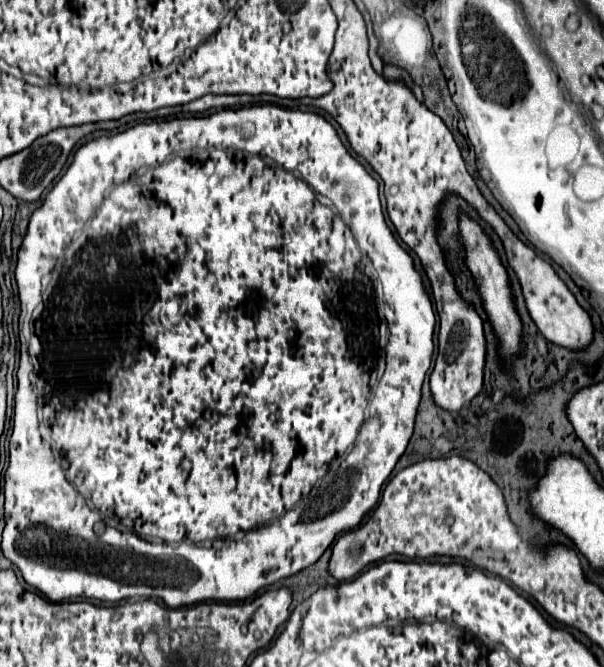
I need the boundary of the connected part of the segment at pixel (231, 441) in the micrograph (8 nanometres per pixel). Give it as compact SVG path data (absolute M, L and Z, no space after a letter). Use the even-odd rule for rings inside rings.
M263 104L263 105L248 105L248 106L243 106L243 107L239 107L239 108L227 108L227 109L223 109L223 110L220 110L220 112L216 112L216 114L212 114L212 116L208 116L208 118L174 118L174 120L163 120L163 121L159 121L159 122L158 122L158 121L152 121L152 122L149 122L149 123L148 123L148 124L147 124L147 122L142 122L142 123L138 123L138 124L136 124L136 125L135 125L135 126L132 126L132 127L131 127L131 128L128 128L128 130L124 130L124 132L120 132L120 134L116 134L116 136L110 136L110 138L106 138L106 136L104 136L104 138L96 138L96 140L92 140L92 142L88 142L88 144L84 144L84 146L82 146L82 148L78 148L78 152L76 152L76 154L74 154L74 162L72 162L72 164L70 164L70 168L68 168L68 170L66 170L66 174L64 174L64 176L62 176L62 178L60 178L60 180L58 180L58 184L56 184L56 186L54 186L54 188L52 188L52 190L50 190L50 194L48 194L48 196L46 196L46 200L44 200L44 204L42 204L42 206L40 206L40 208L38 208L38 210L36 210L36 212L34 212L34 214L32 214L32 218L30 218L30 224L28 224L28 232L26 232L26 236L24 236L24 242L22 242L22 248L20 248L20 252L18 252L18 264L16 264L16 282L18 282L18 296L19 296L19 298L20 298L20 308L21 308L21 312L20 312L20 317L19 317L19 322L20 322L20 325L21 325L21 324L22 324L22 322L23 322L23 320L24 320L24 318L25 318L25 316L26 316L26 314L30 314L30 312L32 312L32 310L34 310L34 308L36 308L36 306L38 306L38 304L40 304L40 302L42 302L42 296L40 296L40 294L42 294L42 292L40 292L40 280L42 280L42 276L44 276L44 274L48 274L48 272L52 272L52 268L54 268L54 266L56 266L56 262L58 262L58 258L60 258L60 256L62 256L62 258L60 258L60 264L58 264L58 266L56 266L56 268L54 268L54 272L52 272L52 280L50 280L50 284L48 284L48 288L46 288L46 292L44 292L44 308L42 308L42 312L40 312L40 316L38 316L38 318L36 318L36 320L34 320L34 334L36 334L36 338L38 338L38 340L40 340L40 342L38 342L38 340L32 340L32 342L36 342L36 344L26 344L26 346L28 346L28 350L26 350L26 352L24 352L24 356L22 356L22 364L20 364L20 368L18 368L18 372L17 372L17 377L18 377L18 383L19 383L19 384L18 384L18 392L16 392L16 406L14 406L14 420L12 420L12 430L14 430L14 432L12 432L12 436L10 436L10 466L8 466L8 470L6 470L6 476L4 476L4 480L6 480L6 482L4 482L4 496L6 496L6 528L4 528L4 534L2 534L2 554L4 554L4 556L6 556L6 558L8 558L8 560L10 560L10 562L12 562L12 564L14 564L14 566L18 566L18 570L20 570L20 572L22 572L22 576L24 576L24 580L26 580L26 584L30 584L30 586L34 586L34 588L36 588L36 590L40 590L40 592L42 592L42 594L44 594L44 596L48 596L48 598L50 598L50 600L54 600L54 602L62 602L62 600L70 600L70 598L78 598L78 596L86 596L86 598L94 598L94 600L102 600L102 602L120 602L120 600L128 600L128 598L138 598L138 596L140 596L140 598L160 598L160 600L162 600L162 602L164 602L164 604L166 604L166 606L168 606L168 608L180 608L180 606L192 606L192 604L200 604L200 602L208 602L208 600L216 600L216 602L234 602L234 600L246 600L246 598L250 598L250 596L254 596L254 594L256 594L256 592L258 592L258 590L262 590L262 588L266 588L266 586L272 586L272 584L274 584L274 582L280 582L280 580L284 580L284 578L288 578L288 576L292 576L292 574L298 574L298 572L300 572L300 570L304 570L304 568L308 568L308 566L310 566L310 564L314 564L314 562L316 562L316 560L318 560L318 558L320 558L320 556L322 556L322 554L324 554L324 552L326 552L326 548L328 548L328 546L330 546L330 544L332 544L332 542L334 542L334 538L336 538L336 536L338 536L338 534L340 534L340 532L348 532L348 530L352 530L352 528L356 528L356 526L360 526L360 522L362 522L362 520L364 520L364 518L366 518L366 514L368 514L368 512L370 512L370 510L372 510L372 508L374 508L374 506L376 506L376 502L378 502L378 498L380 498L380 492L382 492L382 484L384 484L384 482L386 482L386 478L388 478L388 476L390 476L390 472L392 472L392 468L394 468L394 466L396 466L396 462L398 462L398 458L400 458L400 456L402 456L402 454L404 454L404 450L406 450L406 446L408 446L408 440L410 440L410 436L412 436L412 428L414 428L414 416L416 416L416 408L418 408L418 404L420 404L420 394L422 394L422 384L423 384L423 382L424 382L424 378L426 378L426 372L428 372L428 368L430 368L430 362L432 362L432 356L433 356L433 353L434 353L434 350L435 350L435 345L434 345L434 340L432 340L432 336L434 336L434 310L432 310L432 304L430 304L430 300L428 300L428 296L426 296L426 292L424 292L424 286L422 286L422 278L420 278L420 274L418 274L418 272L416 272L416 270L414 270L414 262L412 262L412 258L410 258L410 256L408 256L408 252L406 252L406 250L404 250L404 248L402 248L402 246L400 246L400 244L398 244L398 242L396 242L396 238L394 238L394 236L392 236L392 232L390 232L390 228L388 228L388 224L386 224L386 220L384 220L384 214L382 214L382 206L380 206L380 196L378 196L378 194L380 194L380 190L378 190L378 182L376 182L376 180L374 180L374 178L372 178L372 176L370 176L370 174L368 174L368 170L366 170L366 168L364 168L364 166L362 166L362 164L360 164L360 162L358 162L358 160L356 160L356 158L354 158L354 156L352 156L352 154L350 154L350 152L348 152L348 148L346 148L346 146L344 146L344 144L342 144L342 140L340 140L340 136L338 136L338 132L336 132L336 130L334 130L334 126L332 126L332 124L330 124L330 122L328 122L328 120L324 120L324 118L322 118L322 116L320 116L320 114L314 114L314 112L300 112L300 110L298 110L298 109L288 109L288 108L280 108L280 106L276 106L276 105L273 105L273 104ZM232 148L238 148L238 150L246 150L246 152L252 152L252 154L260 154L260 156L246 156L246 152L238 152L238 150L232 150ZM262 156L268 156L268 158L272 158L272 160L274 160L274 162L278 162L278 164L280 164L280 166L284 166L284 168L278 168L278 164L274 164L274 162L266 162L266 160L262 160ZM40 346L54 346L54 360L52 360L52 362L54 362L54 370L42 370L42 372L48 372L48 374L36 374L36 376L34 376L34 360L36 360L36 354L38 354L38 350L40 350ZM374 374L383 374L383 376L382 376L382 378L381 378L381 379L380 379L380 380L379 380L379 382L378 382L378 383L380 383L380 384L378 384L378 388L376 388L376 392L374 392L374 400L372 400L372 406L370 406L370 414L368 414L368 418L366 418L366 420L364 420L364 410L366 410L366 406L368 406L368 398L370 398L370 378L372 378L372 376L374 376ZM34 378L36 378L36 384L38 384L38 386L36 386L36 392L38 392L38 397L37 397L37 404L36 404L36 396L37 396L37 395L36 395L36 394L34 394L34 388L32 388L32 382L34 382ZM352 444L354 444L354 448L352 448L352 452L350 452L350 454L346 454L346 456L344 456L344 452L346 452L346 450L348 450L348 446L352 446ZM342 456L344 456L344 460L342 460L342 462L340 462L340 466L336 466L336 468L332 468L332 464L334 464L334 462L336 462L336 460L340 460L340 458L342 458Z

